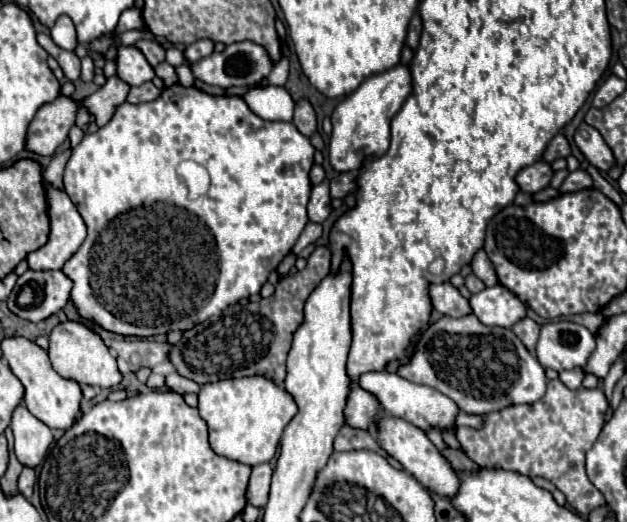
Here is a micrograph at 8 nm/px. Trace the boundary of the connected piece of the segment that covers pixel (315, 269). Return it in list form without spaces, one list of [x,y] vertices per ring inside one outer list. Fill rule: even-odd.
[[[317,246],[307,258],[307,268],[283,278],[271,298],[251,304],[235,304],[219,316],[185,330],[181,340],[169,348],[169,362],[177,374],[197,382],[199,386],[245,376],[265,376],[277,386],[285,380],[285,360],[291,348],[293,334],[303,322],[303,306],[313,288],[329,274],[331,252],[327,246]]]

